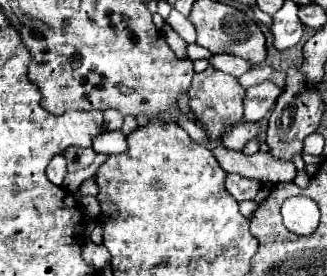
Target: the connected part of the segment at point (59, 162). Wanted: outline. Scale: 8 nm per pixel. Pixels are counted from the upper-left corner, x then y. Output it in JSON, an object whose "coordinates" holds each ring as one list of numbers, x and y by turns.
{"coordinates":[[54,156,54,158,50,160,50,164,48,164,48,168,46,168,46,176,48,176,48,180,50,180,52,184,62,186,62,180,64,180,64,176,66,176,66,160,64,160,64,156]]}

